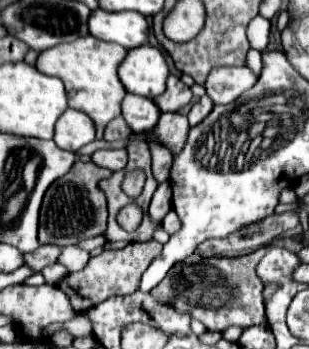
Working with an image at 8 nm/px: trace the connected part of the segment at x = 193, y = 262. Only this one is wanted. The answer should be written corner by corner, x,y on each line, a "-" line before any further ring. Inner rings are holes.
267,247
257,249
255,253
243,257
201,257
193,253
191,257
183,259
179,265
173,265
167,277
151,289
151,295
157,301
171,303
175,309
189,311
193,319
205,323
209,331
225,331
231,325
247,329
251,325
265,323
265,309
263,309
263,285
255,277
255,265
263,257

